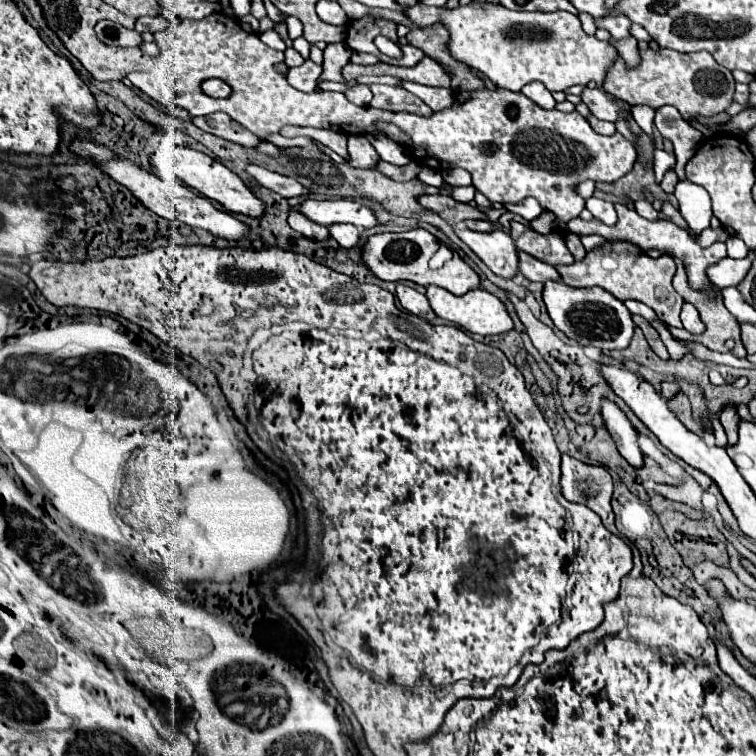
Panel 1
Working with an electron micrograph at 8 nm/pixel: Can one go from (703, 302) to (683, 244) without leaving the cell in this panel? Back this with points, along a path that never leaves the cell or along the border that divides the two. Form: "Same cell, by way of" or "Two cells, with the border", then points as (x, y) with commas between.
Two cells, with the border (675, 257), (683, 262), (687, 272), (687, 281), (692, 288), (709, 295), (716, 291)

